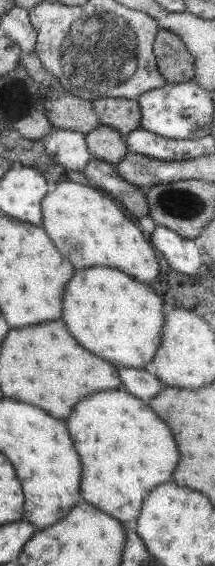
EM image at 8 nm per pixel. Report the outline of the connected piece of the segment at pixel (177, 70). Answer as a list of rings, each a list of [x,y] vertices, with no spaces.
[[[159,29],[155,35],[152,50],[157,70],[166,83],[191,80],[194,59],[177,35],[171,31]]]

